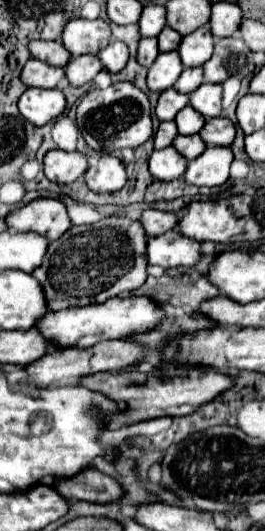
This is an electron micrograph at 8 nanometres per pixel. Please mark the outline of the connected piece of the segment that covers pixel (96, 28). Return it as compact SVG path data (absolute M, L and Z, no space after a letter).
M73 19L69 21L69 25L65 25L61 41L65 49L73 53L73 57L85 53L97 55L111 41L111 27L103 19Z

